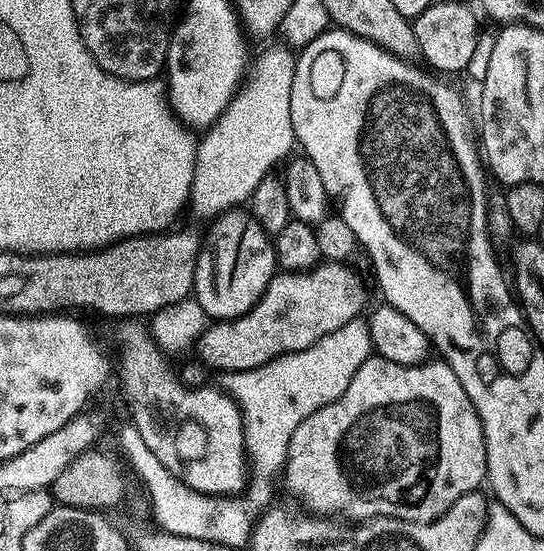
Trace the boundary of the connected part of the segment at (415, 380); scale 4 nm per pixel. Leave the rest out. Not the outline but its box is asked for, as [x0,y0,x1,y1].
[283,354,487,524]

